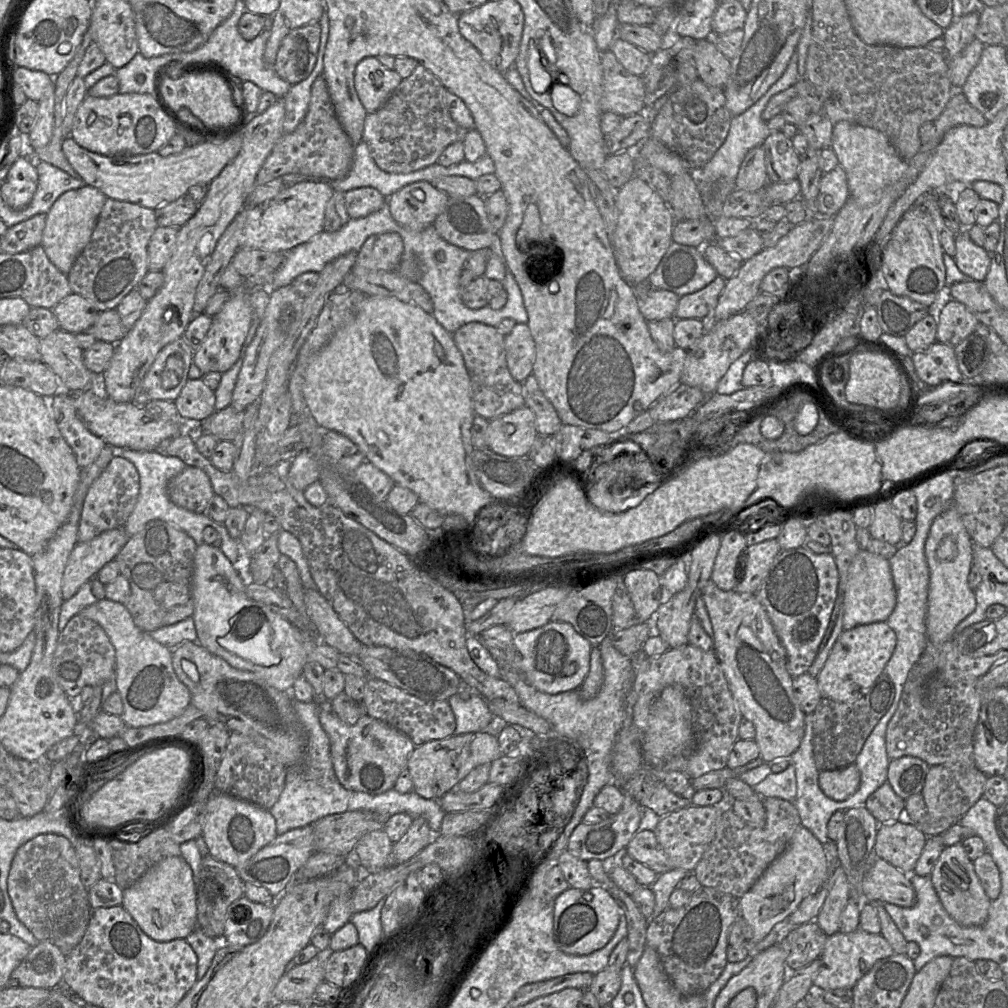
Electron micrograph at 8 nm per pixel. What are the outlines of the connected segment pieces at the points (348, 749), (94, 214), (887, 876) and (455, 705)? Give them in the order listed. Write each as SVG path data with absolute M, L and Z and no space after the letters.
M316 698L319 721L327 733L336 777L348 790L377 795L393 789L398 776L407 768L408 759L416 748L412 740L388 724L363 715L356 724L348 725L333 713L330 701Z
M83 185L64 192L46 213L41 246L48 259L68 275L75 260L89 243L107 197L97 188Z
M876 856L862 887L867 902L890 903L906 908L916 903L910 875Z
M454 694L447 701L456 720L455 735L484 732L484 728L491 721L492 713L485 699L479 694L471 696L467 701Z

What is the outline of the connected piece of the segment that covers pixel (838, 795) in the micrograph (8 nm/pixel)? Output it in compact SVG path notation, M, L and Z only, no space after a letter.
M851 764L842 769L820 771L818 785L830 799L844 801L850 798L859 788L860 771Z

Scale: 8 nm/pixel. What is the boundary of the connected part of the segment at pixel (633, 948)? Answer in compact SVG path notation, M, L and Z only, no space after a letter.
M609 877L607 891L615 899L617 904L623 910L627 921L627 939L629 943L627 964L634 970L640 960L646 945L646 931L648 919L646 919L631 895L620 889Z

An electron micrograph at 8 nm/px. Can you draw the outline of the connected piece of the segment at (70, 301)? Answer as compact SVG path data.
M71 292L53 308L59 329L77 334L93 326L99 311L86 298Z

